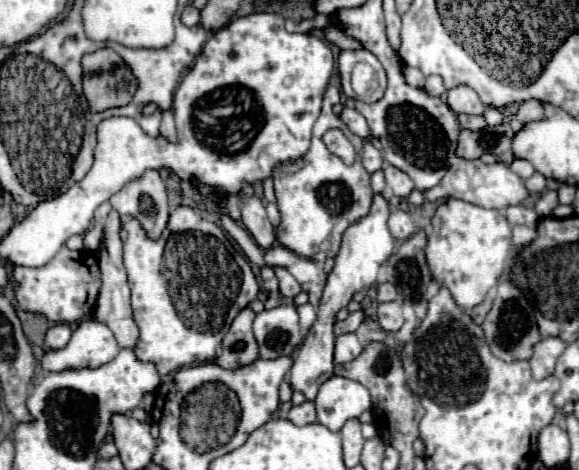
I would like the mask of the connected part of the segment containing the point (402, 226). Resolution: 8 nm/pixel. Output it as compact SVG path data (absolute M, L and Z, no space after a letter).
M393 211L391 213L391 217L389 217L389 229L391 229L391 235L395 239L399 239L399 241L411 237L417 231L413 219L405 211Z

